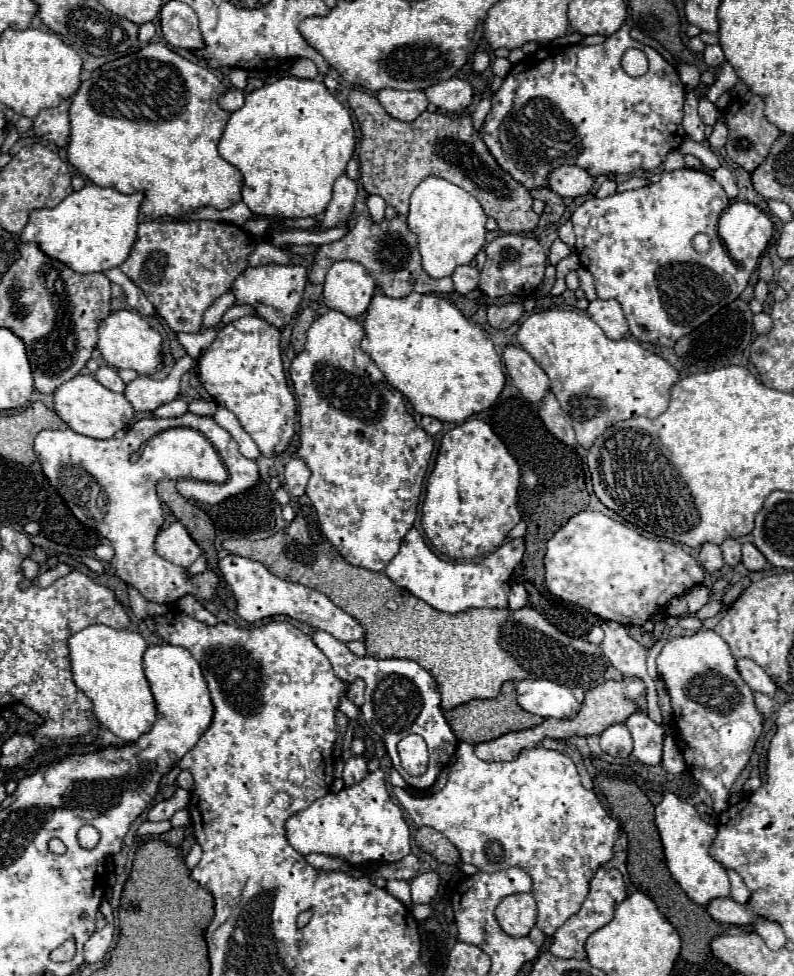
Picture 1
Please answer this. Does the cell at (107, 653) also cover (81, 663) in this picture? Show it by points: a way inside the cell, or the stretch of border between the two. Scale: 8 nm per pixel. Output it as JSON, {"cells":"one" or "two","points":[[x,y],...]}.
{"cells":"one","points":[[94,660]]}

